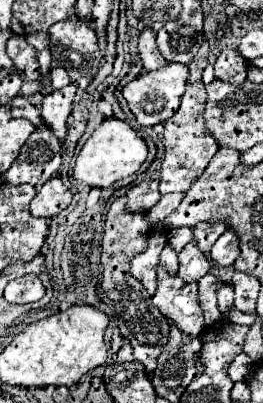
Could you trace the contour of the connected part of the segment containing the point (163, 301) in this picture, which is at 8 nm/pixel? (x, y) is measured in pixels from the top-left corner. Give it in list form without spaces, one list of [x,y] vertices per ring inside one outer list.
[[[158,267],[158,289],[152,297],[152,303],[182,331],[198,335],[204,329],[196,283],[186,283],[178,275],[172,277]]]

